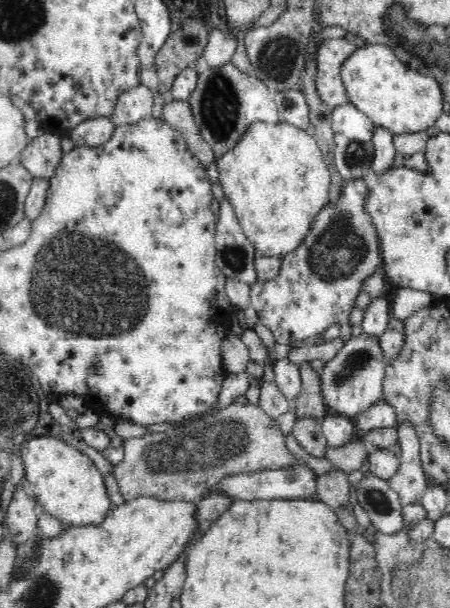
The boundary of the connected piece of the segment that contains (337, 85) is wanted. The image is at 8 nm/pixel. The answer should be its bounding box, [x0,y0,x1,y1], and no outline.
[315,37,357,109]

